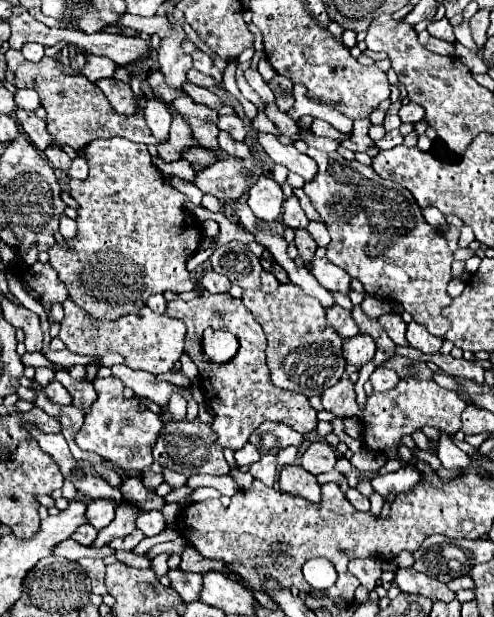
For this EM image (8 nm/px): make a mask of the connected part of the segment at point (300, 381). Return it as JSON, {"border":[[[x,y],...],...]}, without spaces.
{"border":[[[292,282],[280,284],[276,292],[262,292],[262,290],[244,290],[242,294],[244,306],[254,314],[256,322],[264,328],[268,338],[266,348],[266,364],[270,368],[270,380],[274,386],[310,396],[320,396],[322,390],[334,386],[342,378],[342,372],[346,370],[346,360],[342,356],[342,338],[338,338],[338,332],[326,322],[326,310],[322,308],[320,300],[308,296],[302,292],[300,286],[294,286]]]}

